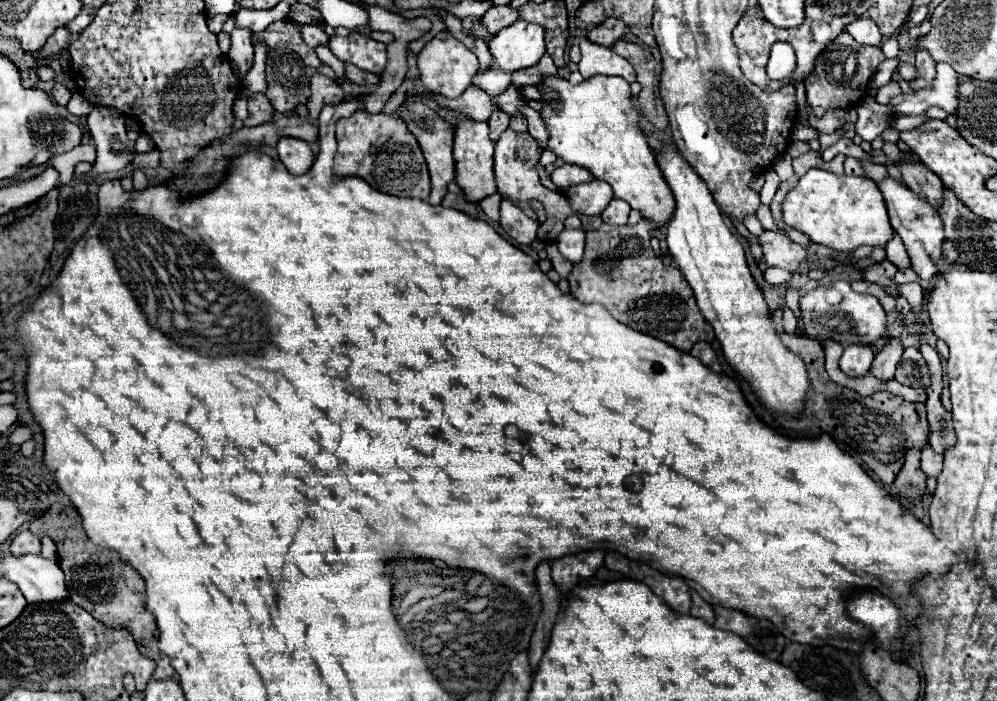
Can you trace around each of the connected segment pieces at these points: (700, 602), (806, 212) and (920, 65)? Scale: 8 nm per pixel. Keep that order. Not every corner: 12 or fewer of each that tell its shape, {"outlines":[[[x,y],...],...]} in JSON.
{"outlines":[[[691,592],[691,614],[705,622],[715,622],[713,606],[707,604],[697,592]],[[809,170],[783,222],[837,252],[893,238],[873,180]],[[917,50],[917,78],[911,90],[929,88],[935,78],[935,62],[925,50]]]}

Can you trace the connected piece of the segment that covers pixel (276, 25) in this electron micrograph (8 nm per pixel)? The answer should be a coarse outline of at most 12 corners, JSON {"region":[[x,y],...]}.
{"region":[[273,22],[253,36],[269,50],[289,48],[311,68],[323,62],[301,38],[301,24]]}

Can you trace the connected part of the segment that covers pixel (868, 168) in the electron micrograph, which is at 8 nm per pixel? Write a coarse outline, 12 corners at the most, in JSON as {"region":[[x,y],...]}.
{"region":[[861,161],[865,173],[876,182],[886,175],[884,165]]}

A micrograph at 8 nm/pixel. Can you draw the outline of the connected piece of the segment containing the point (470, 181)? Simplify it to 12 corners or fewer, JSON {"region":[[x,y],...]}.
{"region":[[487,122],[455,128],[455,182],[467,202],[497,192]]}

